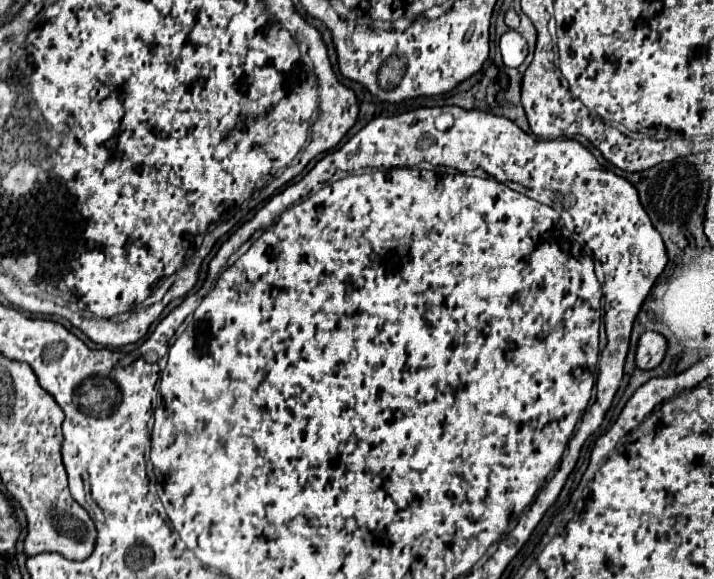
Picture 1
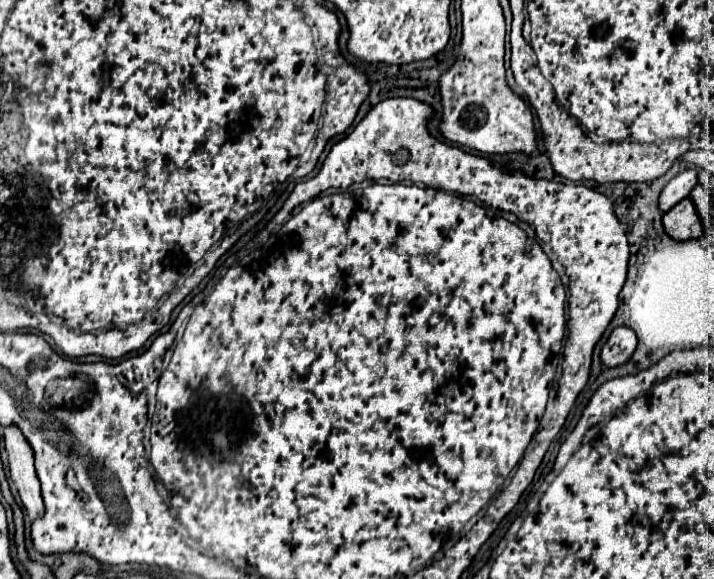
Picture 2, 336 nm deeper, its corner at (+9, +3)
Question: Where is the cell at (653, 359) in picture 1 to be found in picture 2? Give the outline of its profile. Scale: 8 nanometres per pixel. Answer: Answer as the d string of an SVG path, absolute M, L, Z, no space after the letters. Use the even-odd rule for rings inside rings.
M615 327L601 349L601 363L605 367L623 365L631 359L635 347L637 347L635 331L631 331L629 327Z

